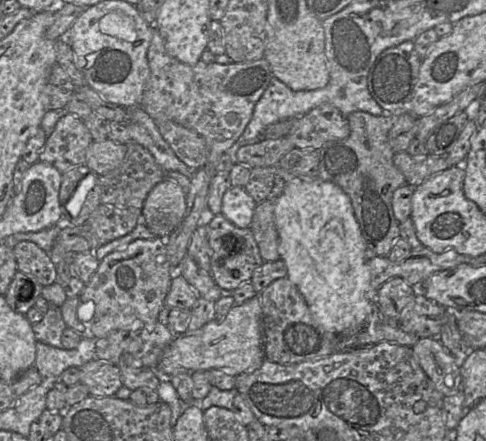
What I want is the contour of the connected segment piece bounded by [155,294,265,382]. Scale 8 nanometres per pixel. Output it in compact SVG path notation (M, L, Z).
M259 294L248 299L241 305L234 305L223 320L213 319L197 331L187 331L186 334L177 336L163 350L155 374L160 382L170 381L172 376L180 373L193 373L219 369L231 372L234 375L250 373L259 369L265 360L264 333L262 324L262 308Z

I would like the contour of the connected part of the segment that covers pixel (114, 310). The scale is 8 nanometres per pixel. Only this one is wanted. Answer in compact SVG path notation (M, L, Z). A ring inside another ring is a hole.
M166 238L137 239L127 246L111 252L100 262L98 269L85 284L79 299L81 302L92 301L95 305L93 318L90 320L90 330L93 338L99 339L117 330L139 330L146 324L153 324L163 317L165 299L172 281L172 266L170 265Z

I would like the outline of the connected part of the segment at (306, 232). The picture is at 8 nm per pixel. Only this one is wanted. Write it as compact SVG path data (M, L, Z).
M293 178L287 181L276 197L274 209L274 221L278 233L278 252L281 260L287 267L287 277L297 287L303 295L312 318L325 330L337 335L355 335L362 330L371 320L371 315L378 312L376 304L376 295L378 290L374 290L371 286L370 270L368 261L365 258L366 244L362 236L359 224L354 215L353 207L349 196L336 184L316 178L314 180L304 180Z

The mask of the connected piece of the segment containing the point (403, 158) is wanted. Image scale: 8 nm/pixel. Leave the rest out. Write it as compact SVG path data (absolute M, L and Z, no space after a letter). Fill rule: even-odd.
M408 152L394 155L394 164L406 179L406 185L413 188L421 185L427 178L452 167L447 156L428 155L423 159L414 159Z

